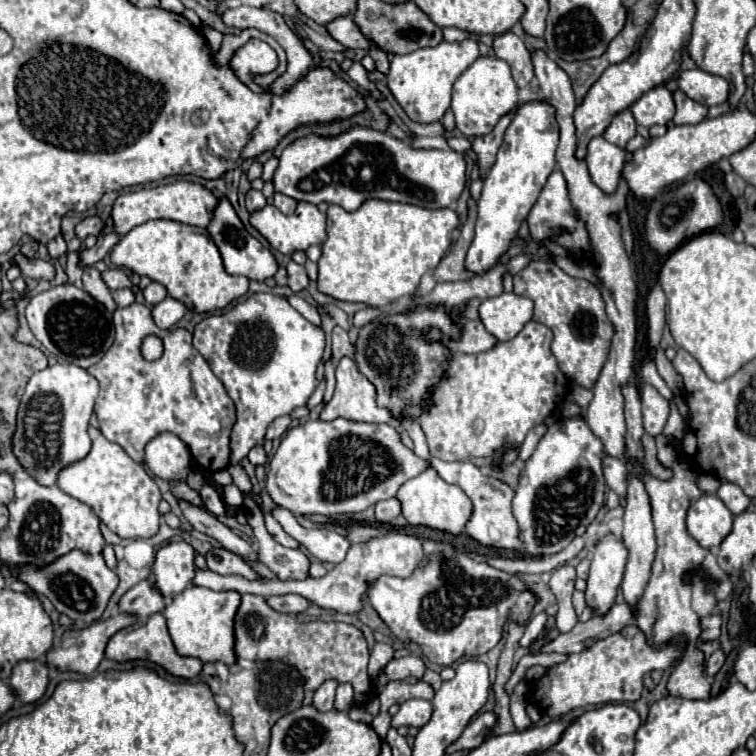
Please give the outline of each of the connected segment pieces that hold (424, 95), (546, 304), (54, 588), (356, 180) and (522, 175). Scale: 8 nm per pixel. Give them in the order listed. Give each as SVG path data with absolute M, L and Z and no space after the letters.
M468 36L462 42L440 42L426 50L416 50L414 54L394 56L388 72L388 88L404 108L404 112L422 124L438 122L450 108L450 92L454 80L478 58L478 40Z
M530 262L514 276L514 294L530 298L534 302L534 320L554 332L552 354L556 356L560 370L572 384L592 388L606 362L614 334L600 290L588 280L568 276L554 262Z
M70 550L70 554L64 554L50 566L30 566L30 570L16 570L16 574L36 594L48 598L60 614L66 614L74 622L82 624L92 624L102 616L118 586L118 576L106 566L102 554L82 554L82 550Z
M350 126L338 136L308 134L280 154L274 188L298 202L328 202L354 212L368 198L404 202L422 208L448 208L466 186L466 162L460 152L414 148L386 132Z
M530 100L516 108L514 118L506 128L496 162L484 180L482 196L478 200L476 234L466 254L466 268L470 272L486 274L494 264L498 264L500 256L508 250L510 242L516 238L520 230L520 224L526 220L528 212L538 200L542 186L556 168L554 152L558 148L558 140L560 134L556 110L550 102Z

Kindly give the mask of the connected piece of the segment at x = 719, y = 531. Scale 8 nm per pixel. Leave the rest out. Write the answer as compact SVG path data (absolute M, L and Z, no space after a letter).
M702 494L688 508L686 528L690 536L704 548L718 546L732 530L734 516L716 494Z

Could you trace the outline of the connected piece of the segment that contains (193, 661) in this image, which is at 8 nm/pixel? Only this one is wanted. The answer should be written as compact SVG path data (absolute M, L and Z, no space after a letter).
M156 612L152 614L144 624L131 625L124 630L118 630L108 646L106 646L106 658L110 660L116 660L116 662L124 662L124 660L150 660L150 662L156 662L160 664L162 668L166 668L170 674L174 676L180 676L180 678L194 678L200 674L202 670L202 662L198 658L190 658L190 656L180 656L170 640L170 634L168 634L168 628L166 628L166 618Z

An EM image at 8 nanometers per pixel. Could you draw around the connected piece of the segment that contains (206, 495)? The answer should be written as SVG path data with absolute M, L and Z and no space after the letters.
M204 484L198 490L198 494L200 494L202 502L204 502L204 508L210 514L214 514L214 516L224 516L226 514L226 506L224 506L224 502L222 502L222 498L220 498L220 494L218 494L216 488L212 488L210 484Z

